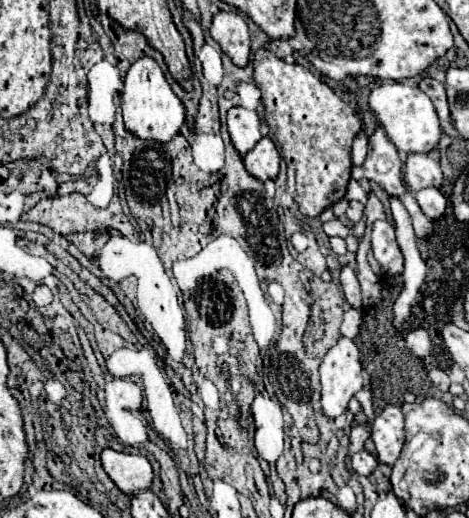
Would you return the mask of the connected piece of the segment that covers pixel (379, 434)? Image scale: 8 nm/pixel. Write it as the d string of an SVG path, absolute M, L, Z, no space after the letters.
M386 405L372 421L372 441L380 463L394 465L404 445L404 415L400 407Z

